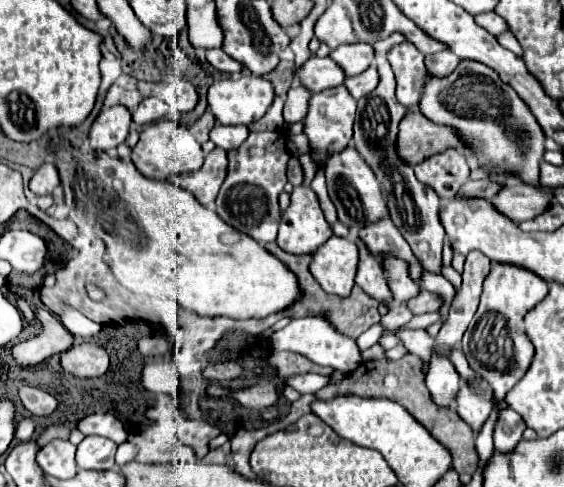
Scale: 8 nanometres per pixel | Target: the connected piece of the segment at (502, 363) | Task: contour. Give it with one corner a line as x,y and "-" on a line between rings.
492,264
492,270
484,280
480,306
468,326
466,338
462,338
462,352
472,370
492,386
496,398
504,398
508,390
522,380
532,362
532,344
524,334
524,314
546,294
548,284
540,276
514,264

